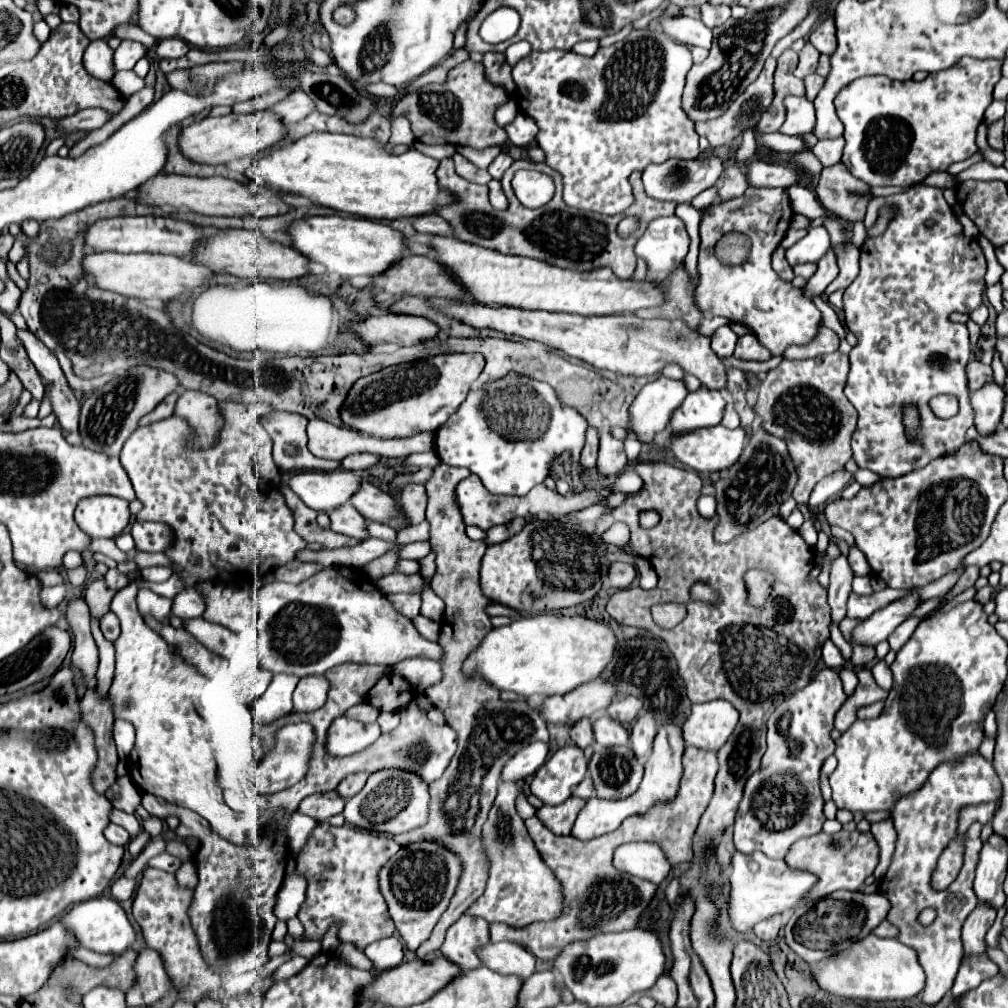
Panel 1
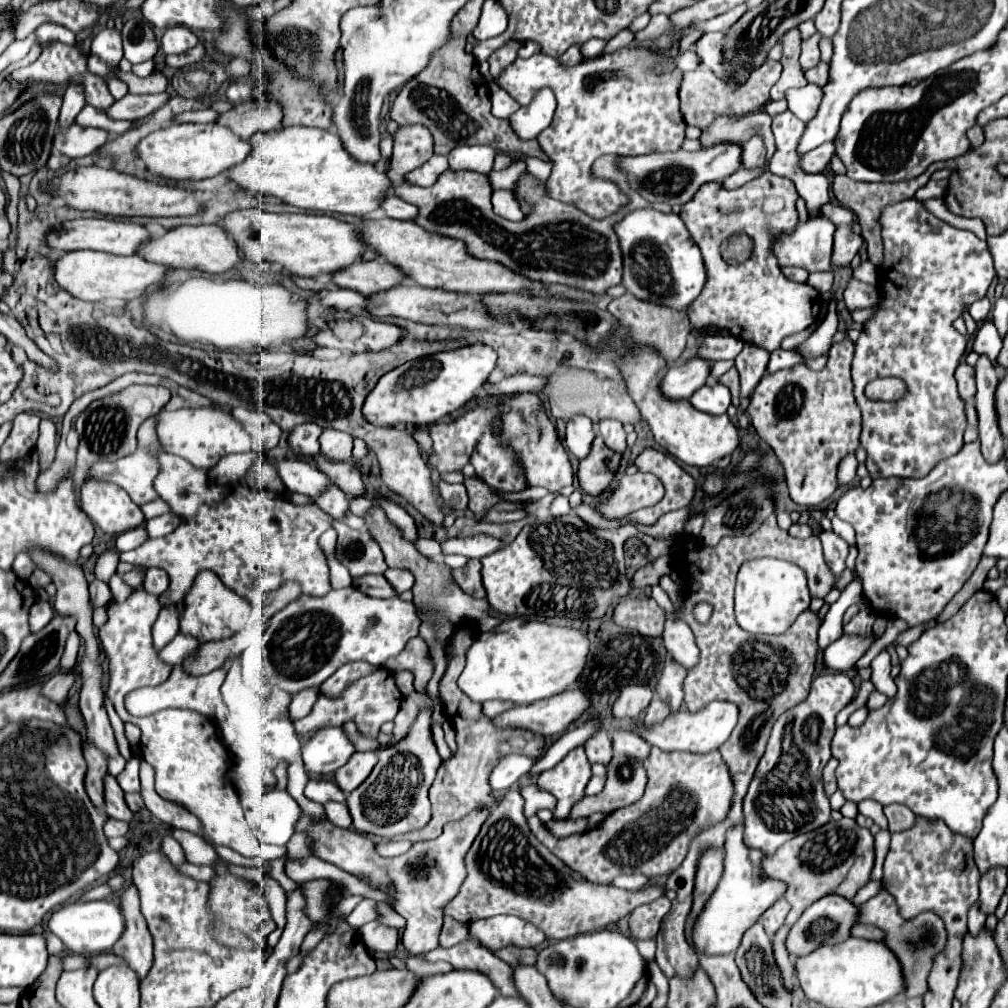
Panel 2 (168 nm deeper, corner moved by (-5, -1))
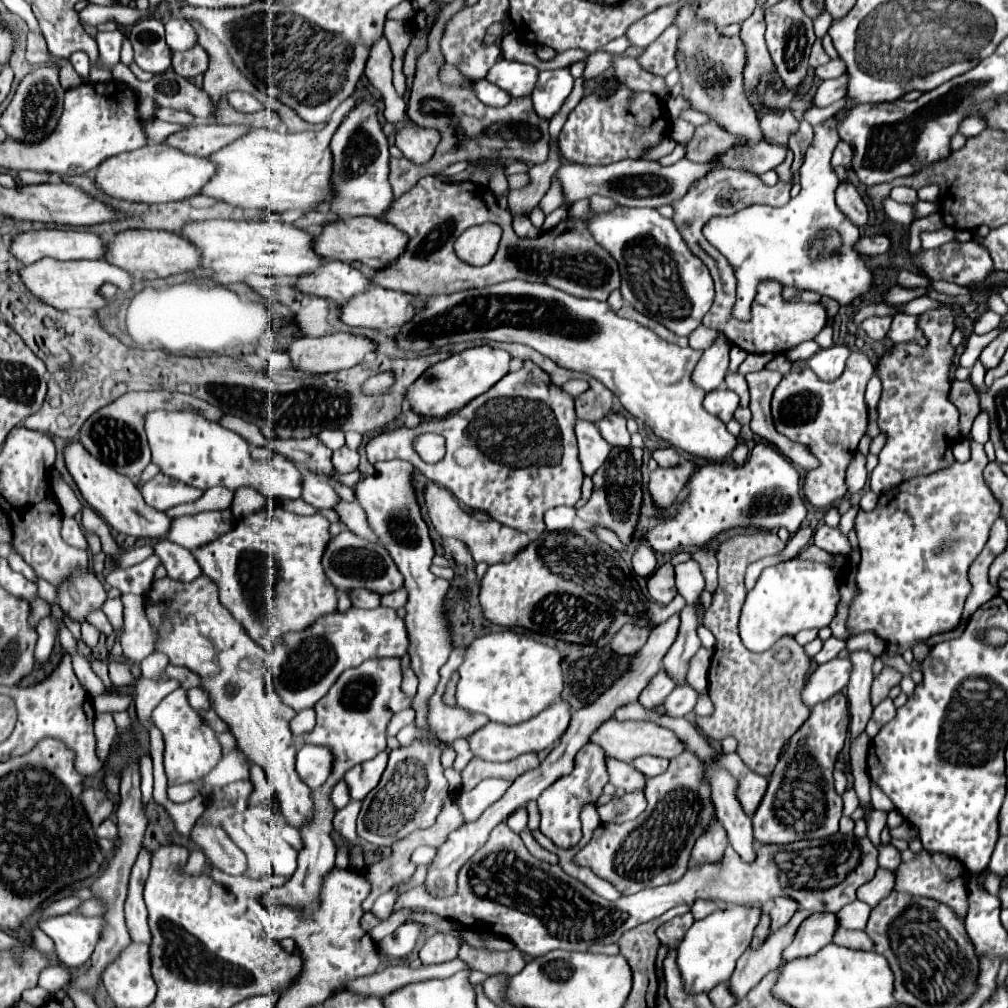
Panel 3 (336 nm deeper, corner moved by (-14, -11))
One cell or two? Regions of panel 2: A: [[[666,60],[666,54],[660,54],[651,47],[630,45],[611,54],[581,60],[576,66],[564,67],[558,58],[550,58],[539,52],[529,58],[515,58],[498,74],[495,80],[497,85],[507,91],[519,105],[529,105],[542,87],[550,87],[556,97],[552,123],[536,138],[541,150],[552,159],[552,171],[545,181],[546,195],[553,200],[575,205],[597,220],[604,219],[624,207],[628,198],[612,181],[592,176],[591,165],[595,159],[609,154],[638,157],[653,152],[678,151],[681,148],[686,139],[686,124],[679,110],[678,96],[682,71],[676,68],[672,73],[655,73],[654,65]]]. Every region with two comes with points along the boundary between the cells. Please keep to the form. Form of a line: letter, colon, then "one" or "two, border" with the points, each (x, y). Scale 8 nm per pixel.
A: one

